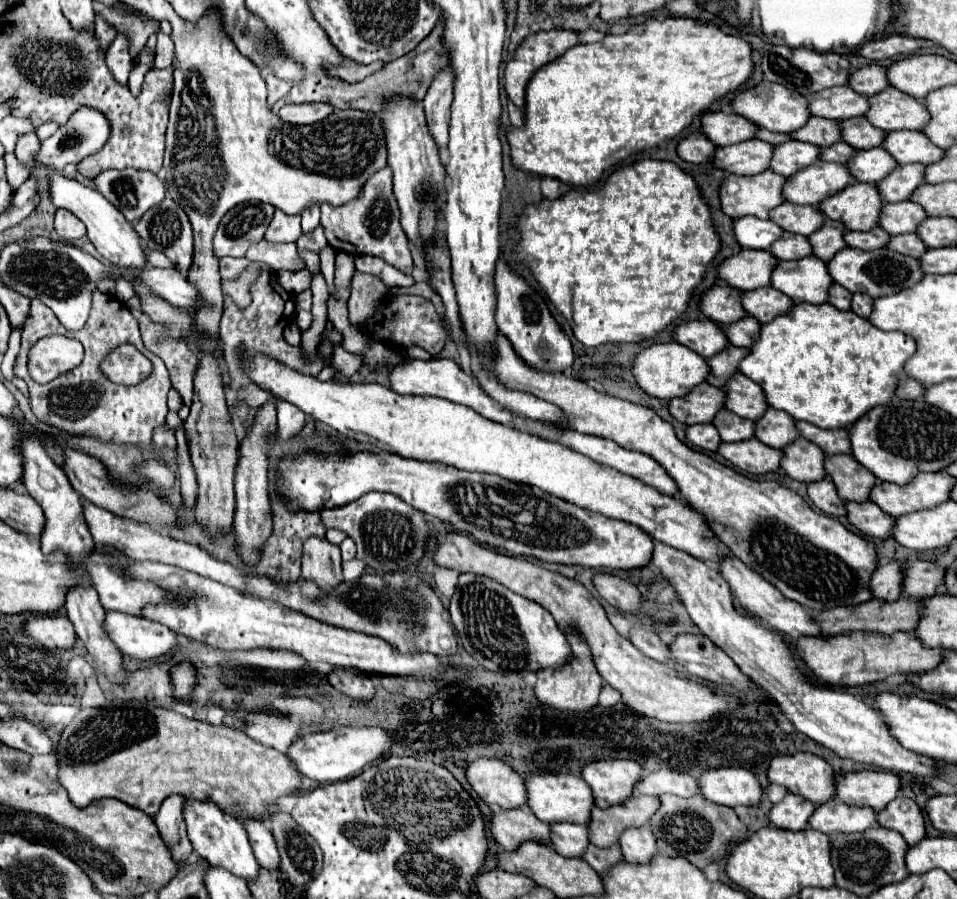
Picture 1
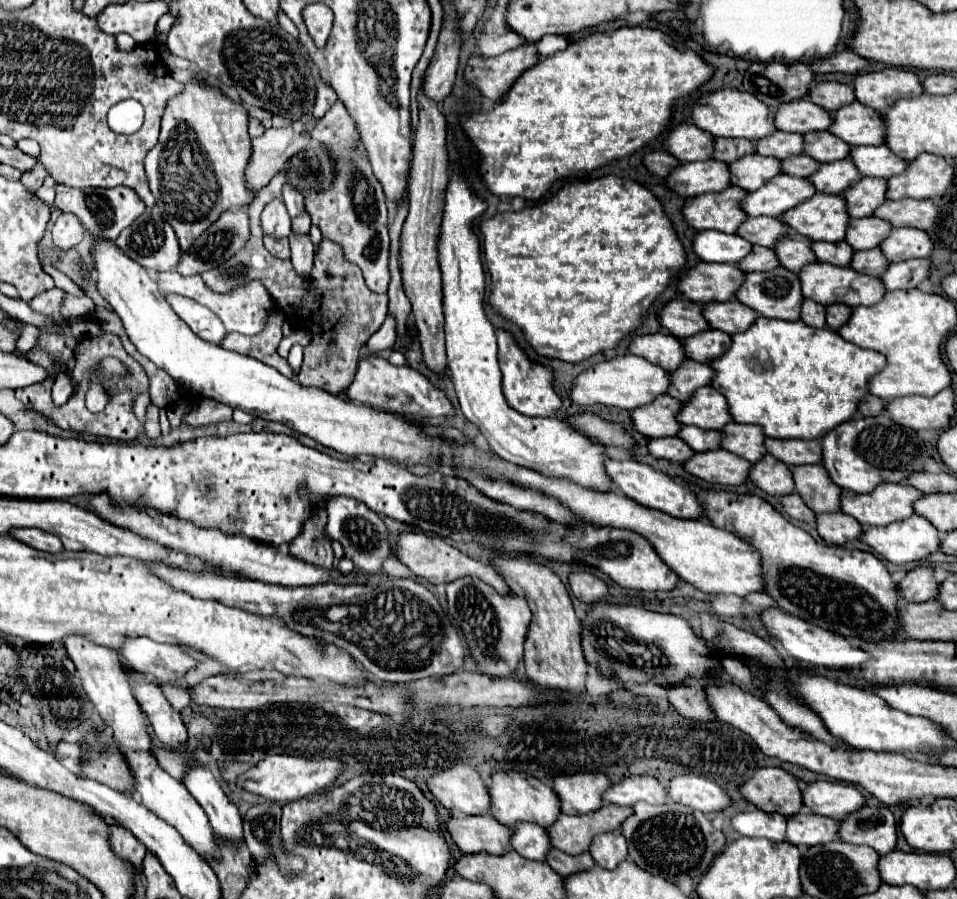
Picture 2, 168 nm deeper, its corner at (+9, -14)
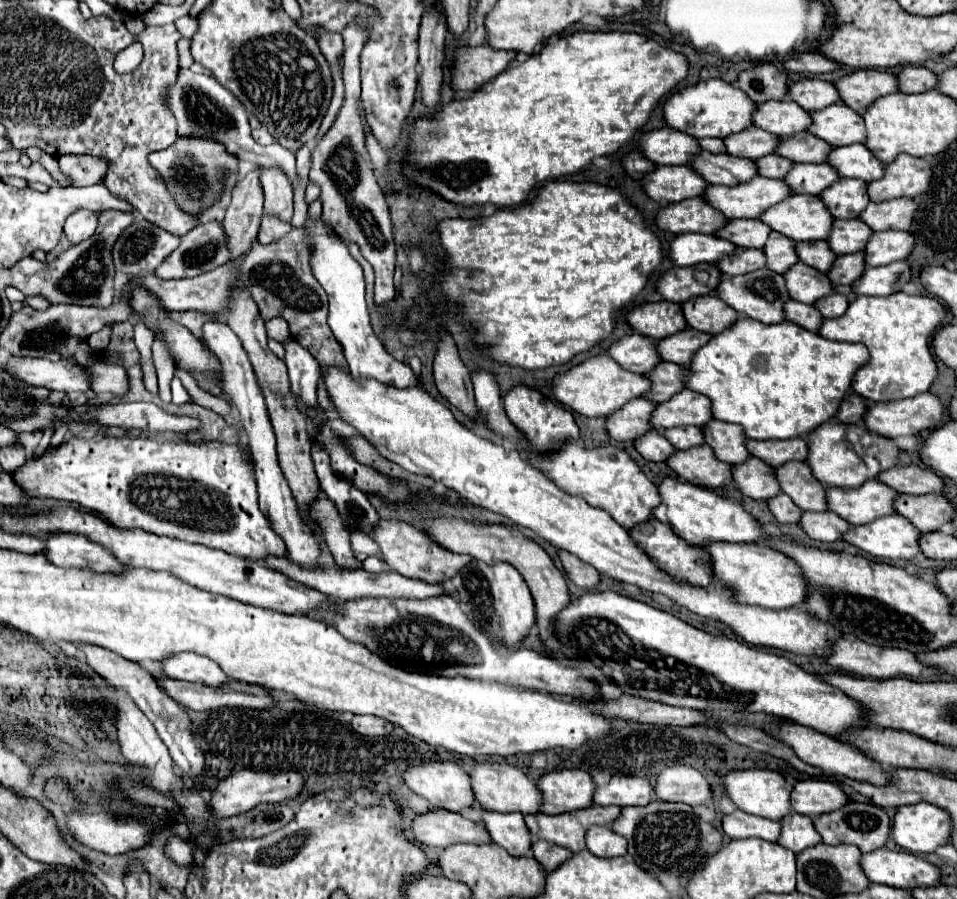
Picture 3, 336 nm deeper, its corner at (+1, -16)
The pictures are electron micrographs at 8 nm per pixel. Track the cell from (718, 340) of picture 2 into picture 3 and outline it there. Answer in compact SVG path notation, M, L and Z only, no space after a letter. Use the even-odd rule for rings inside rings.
M687 328L673 336L657 340L655 346L657 346L657 354L663 362L673 362L673 364L685 368L685 364L689 364L689 356L693 356L693 352L697 348L701 348L701 344L705 344L705 340L709 340L709 334Z

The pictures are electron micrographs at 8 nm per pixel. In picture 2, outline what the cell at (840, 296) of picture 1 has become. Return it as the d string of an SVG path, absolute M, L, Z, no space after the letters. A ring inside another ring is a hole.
M805 300L803 302L803 308L801 308L801 320L813 328L825 328L825 306L823 304L817 304L817 302L811 302L811 300Z

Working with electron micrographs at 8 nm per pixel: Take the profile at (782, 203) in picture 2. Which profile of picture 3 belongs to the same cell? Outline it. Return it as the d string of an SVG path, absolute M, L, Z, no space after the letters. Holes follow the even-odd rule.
M753 176L753 180L737 186L705 186L703 198L725 218L759 218L781 198L789 196L789 186L781 180Z

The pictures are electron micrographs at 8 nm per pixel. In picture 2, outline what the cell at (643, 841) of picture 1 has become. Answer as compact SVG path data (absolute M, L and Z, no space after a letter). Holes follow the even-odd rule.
M609 832L609 834L599 834L593 840L593 848L589 850L595 862L607 870L615 870L627 856L627 840L623 838L621 832Z

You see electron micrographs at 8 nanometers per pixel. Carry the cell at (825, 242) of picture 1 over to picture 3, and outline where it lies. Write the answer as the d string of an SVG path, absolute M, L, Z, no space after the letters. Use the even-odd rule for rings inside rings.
M779 232L769 234L763 254L767 256L767 268L777 274L783 274L785 268L791 268L797 262L797 256L793 256L793 242L785 240Z

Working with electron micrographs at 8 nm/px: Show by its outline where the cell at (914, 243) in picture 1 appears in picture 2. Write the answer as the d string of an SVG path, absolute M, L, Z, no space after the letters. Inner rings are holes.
M873 248L873 250L861 250L855 254L851 268L863 274L873 274L873 276L881 276L889 266L889 260L885 258L885 254L881 252L881 248Z

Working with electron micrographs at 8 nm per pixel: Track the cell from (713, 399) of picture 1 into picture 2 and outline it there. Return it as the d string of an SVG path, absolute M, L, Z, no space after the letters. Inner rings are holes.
M663 394L661 398L657 398L657 402L633 410L631 418L635 422L635 428L649 438L677 436L683 428L683 424L677 420L681 408L683 402L671 398L669 394Z

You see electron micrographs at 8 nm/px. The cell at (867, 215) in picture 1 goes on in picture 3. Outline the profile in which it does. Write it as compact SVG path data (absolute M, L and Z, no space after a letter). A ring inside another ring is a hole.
M807 194L787 196L765 210L759 220L793 242L825 240L829 234L829 224L833 224L833 216L829 216L829 210L821 204L821 198Z

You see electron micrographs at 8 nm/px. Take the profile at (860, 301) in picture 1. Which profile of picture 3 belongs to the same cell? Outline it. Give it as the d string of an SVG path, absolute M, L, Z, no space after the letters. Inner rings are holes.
M835 292L819 298L813 306L821 312L823 318L837 318L837 316L843 316L843 312L847 310L847 304L849 304L849 298L841 292Z

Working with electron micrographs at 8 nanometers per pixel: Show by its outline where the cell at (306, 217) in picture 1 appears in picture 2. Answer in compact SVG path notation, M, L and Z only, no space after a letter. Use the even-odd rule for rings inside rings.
M283 186L283 202L287 206L287 212L291 218L297 218L305 212L305 204L303 204L303 194L297 190L291 190L289 186Z

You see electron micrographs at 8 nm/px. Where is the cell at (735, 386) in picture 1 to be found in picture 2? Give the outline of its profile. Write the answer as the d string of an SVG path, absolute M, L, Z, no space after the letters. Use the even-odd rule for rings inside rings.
M713 386L697 390L697 394L685 402L679 420L683 424L695 424L705 430L721 430L733 422L725 396Z

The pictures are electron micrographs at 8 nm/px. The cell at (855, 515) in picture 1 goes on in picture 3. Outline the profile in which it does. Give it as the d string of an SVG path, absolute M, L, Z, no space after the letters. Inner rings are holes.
M825 510L825 512L803 512L799 526L811 540L835 542L841 538L841 532L845 532L849 524L843 522L837 514Z

